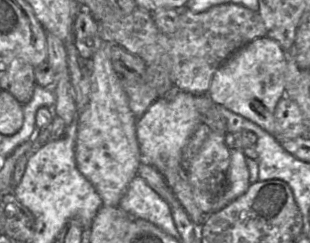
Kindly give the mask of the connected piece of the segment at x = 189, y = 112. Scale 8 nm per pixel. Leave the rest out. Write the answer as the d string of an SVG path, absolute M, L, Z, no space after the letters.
M174 87L167 95L156 100L144 115L137 120L136 136L142 156L142 162L156 168L165 177L167 169L175 169L181 164L183 151L197 127L202 123L196 106L196 98L201 94L193 94Z

